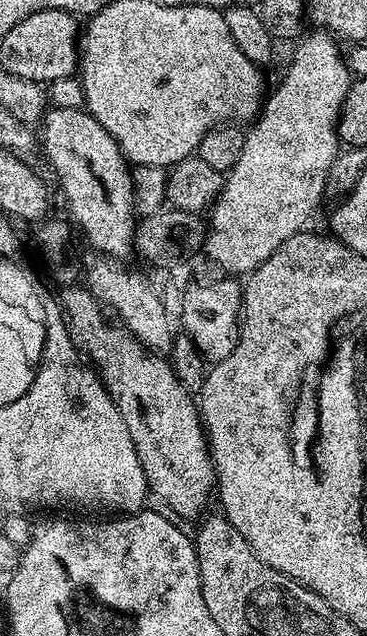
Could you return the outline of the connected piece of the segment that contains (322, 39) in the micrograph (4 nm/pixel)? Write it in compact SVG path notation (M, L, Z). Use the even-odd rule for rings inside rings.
M313 31L317 33L306 32L304 36L296 42L297 50L293 53L293 58L289 61L289 66L285 69L285 74L281 77L281 82L277 85L277 90L270 92L263 102L263 108L257 114L255 120L248 126L249 134L244 134L241 141L241 150L237 156L237 162L228 170L221 186L221 194L211 206L211 212L207 217L207 232L203 248L204 255L210 257L221 269L226 269L229 275L248 275L255 272L265 260L273 254L287 239L291 239L296 233L302 232L305 225L313 217L313 212L317 209L317 204L326 196L325 184L327 183L328 173L331 171L331 165L339 154L339 122L341 120L341 108L345 102L345 96L351 84L351 70L346 54L341 53L342 46L330 34L324 31Z

